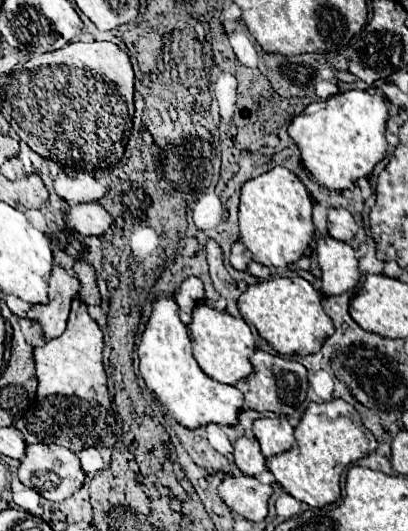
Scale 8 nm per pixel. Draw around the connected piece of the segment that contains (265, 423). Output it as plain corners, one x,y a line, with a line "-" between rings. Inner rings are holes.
284,415
262,417
254,421
254,437
258,439
264,457
274,457
294,445
294,429

